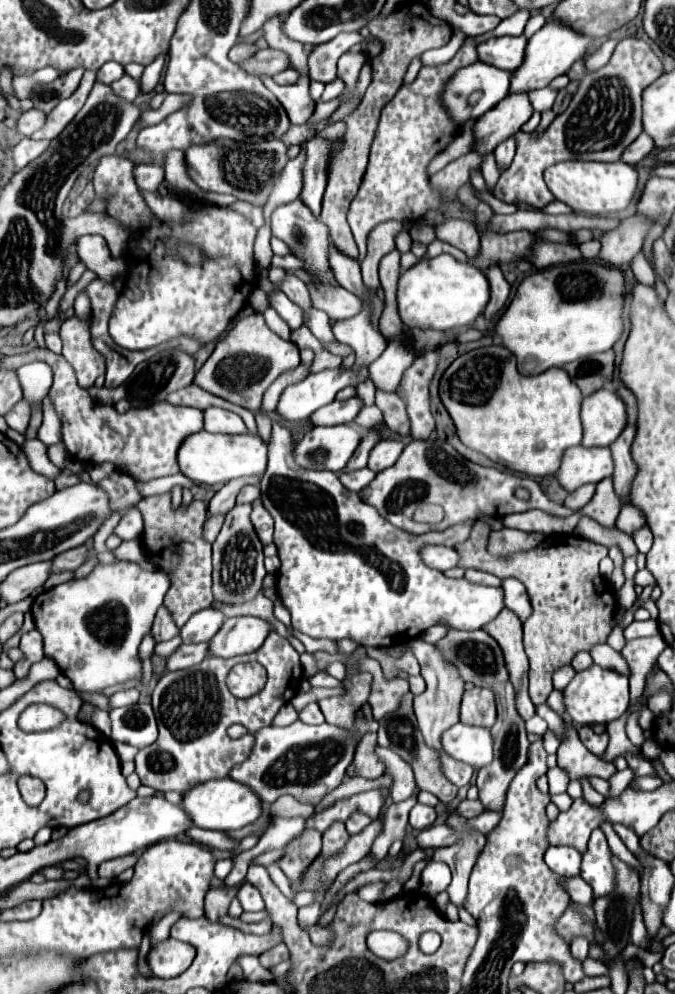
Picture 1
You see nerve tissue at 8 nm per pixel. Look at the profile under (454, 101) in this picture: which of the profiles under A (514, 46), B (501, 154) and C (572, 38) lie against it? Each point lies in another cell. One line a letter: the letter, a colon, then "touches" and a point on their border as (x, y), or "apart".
A: touches (494, 66)
B: apart
C: touches (509, 83)

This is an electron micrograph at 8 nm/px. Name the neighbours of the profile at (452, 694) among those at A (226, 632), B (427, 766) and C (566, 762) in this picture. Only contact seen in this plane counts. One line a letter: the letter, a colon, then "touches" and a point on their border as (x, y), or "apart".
A: apart
B: touches (420, 728)
C: apart

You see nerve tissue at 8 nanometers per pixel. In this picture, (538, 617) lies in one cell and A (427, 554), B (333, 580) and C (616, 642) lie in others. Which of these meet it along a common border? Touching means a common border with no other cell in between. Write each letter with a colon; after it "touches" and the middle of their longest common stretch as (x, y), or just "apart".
A: touches (457, 554)
B: touches (468, 536)
C: touches (608, 634)

